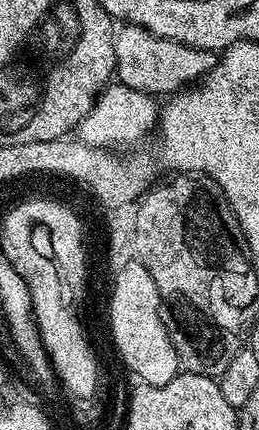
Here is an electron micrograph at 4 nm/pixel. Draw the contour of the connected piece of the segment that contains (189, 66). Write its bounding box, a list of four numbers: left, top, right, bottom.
[114,25,217,97]

